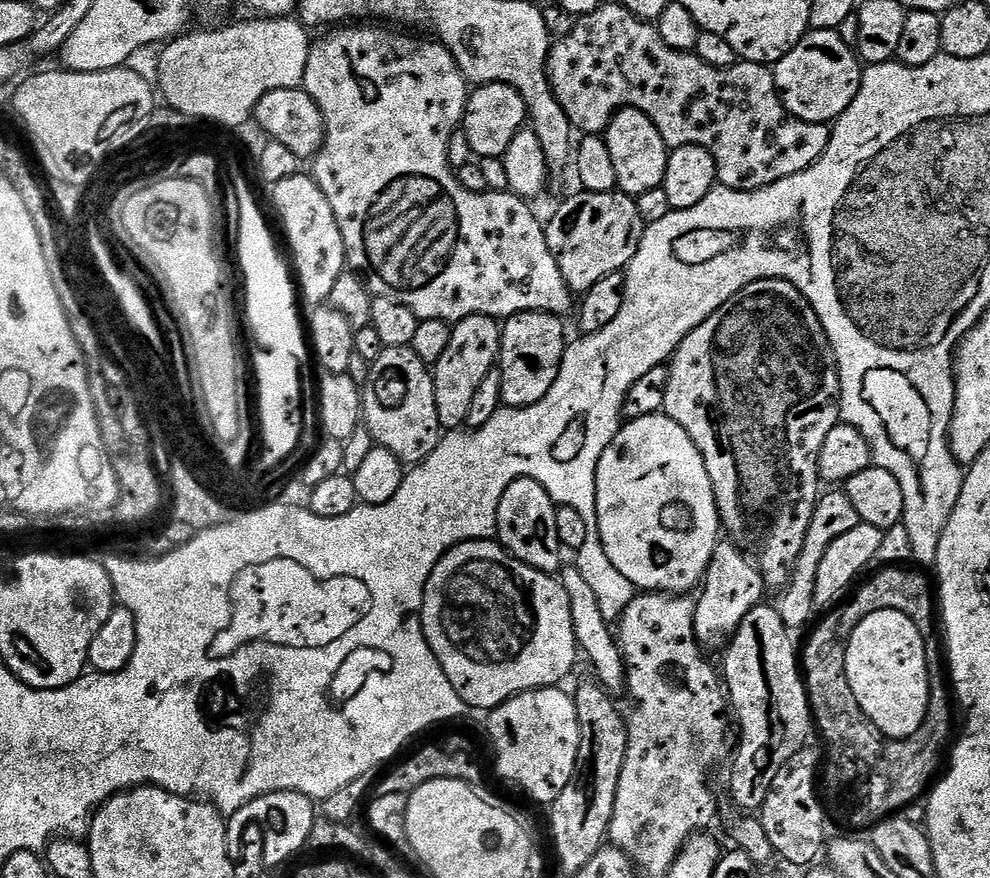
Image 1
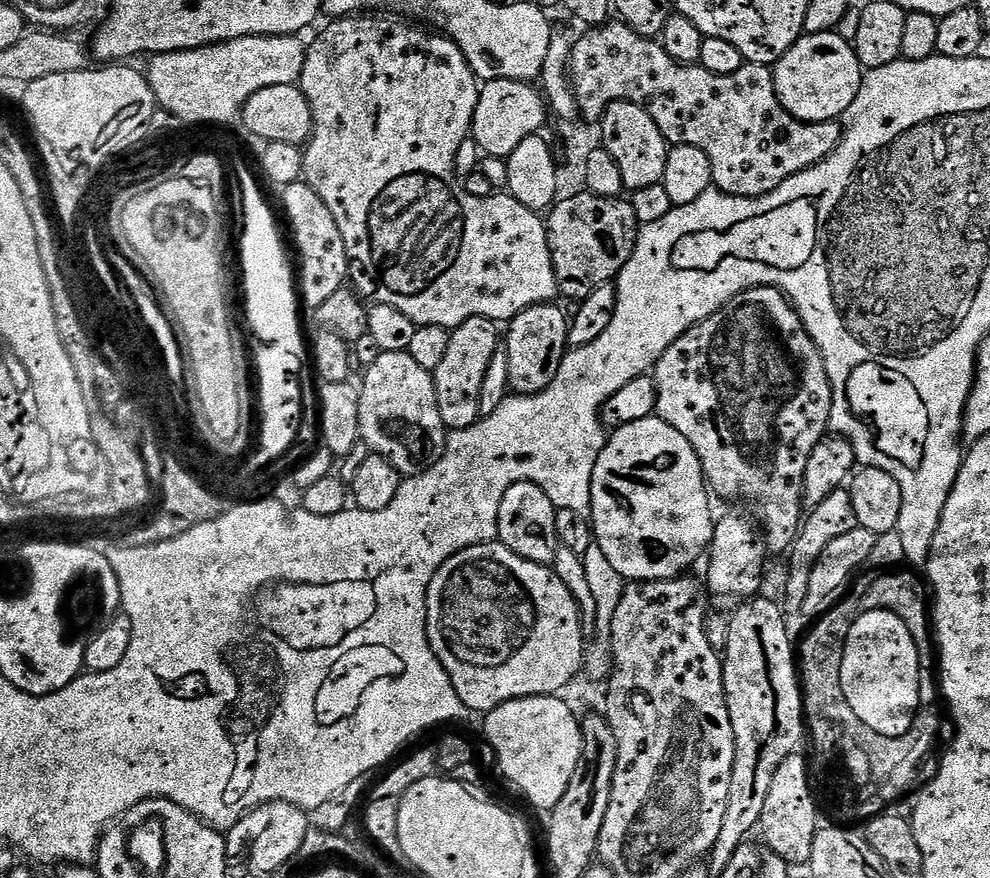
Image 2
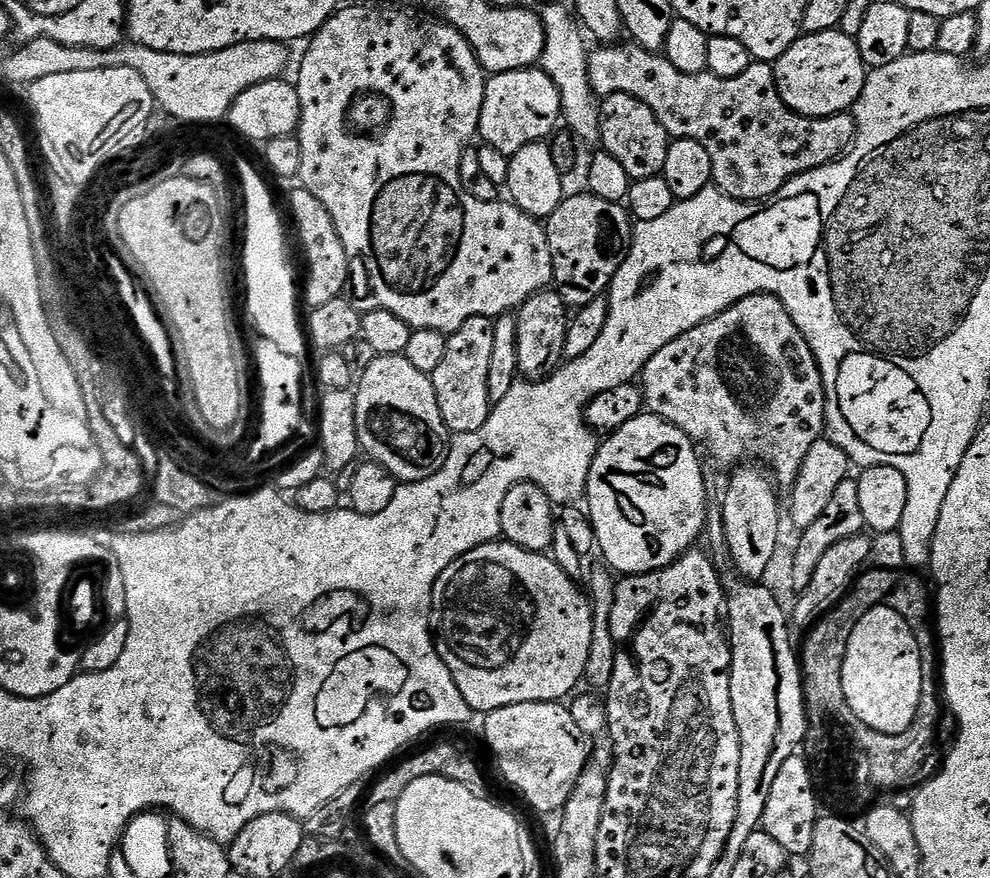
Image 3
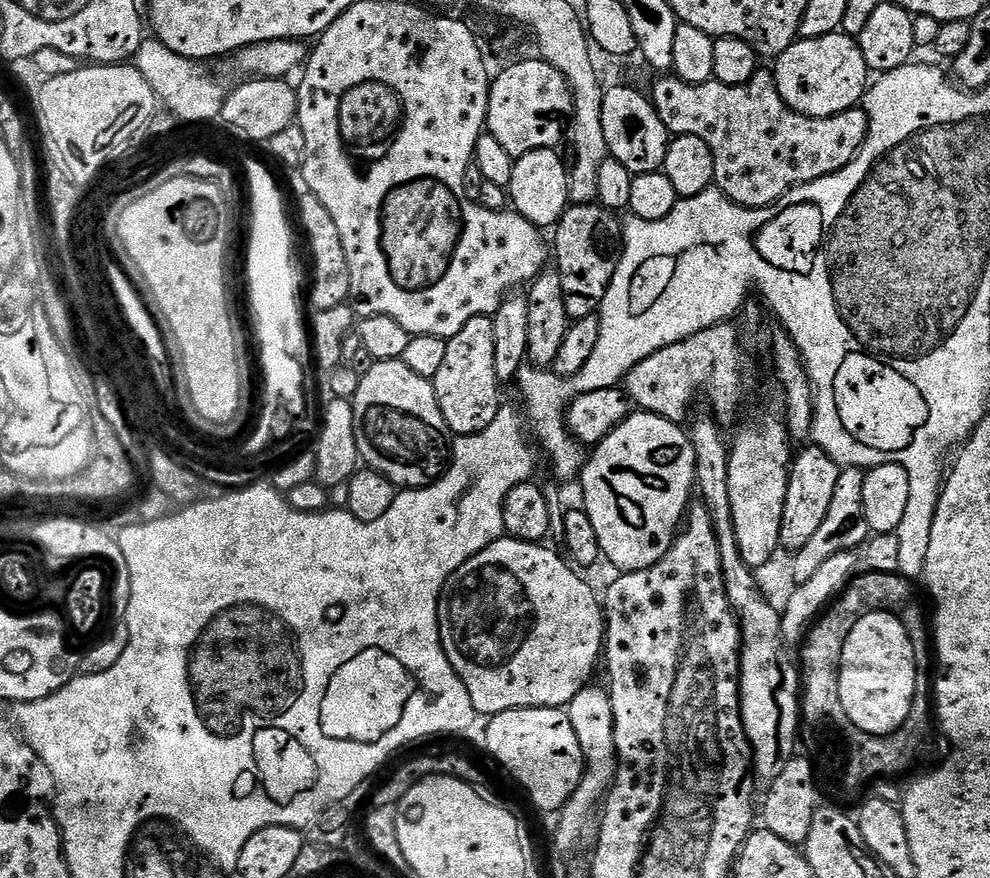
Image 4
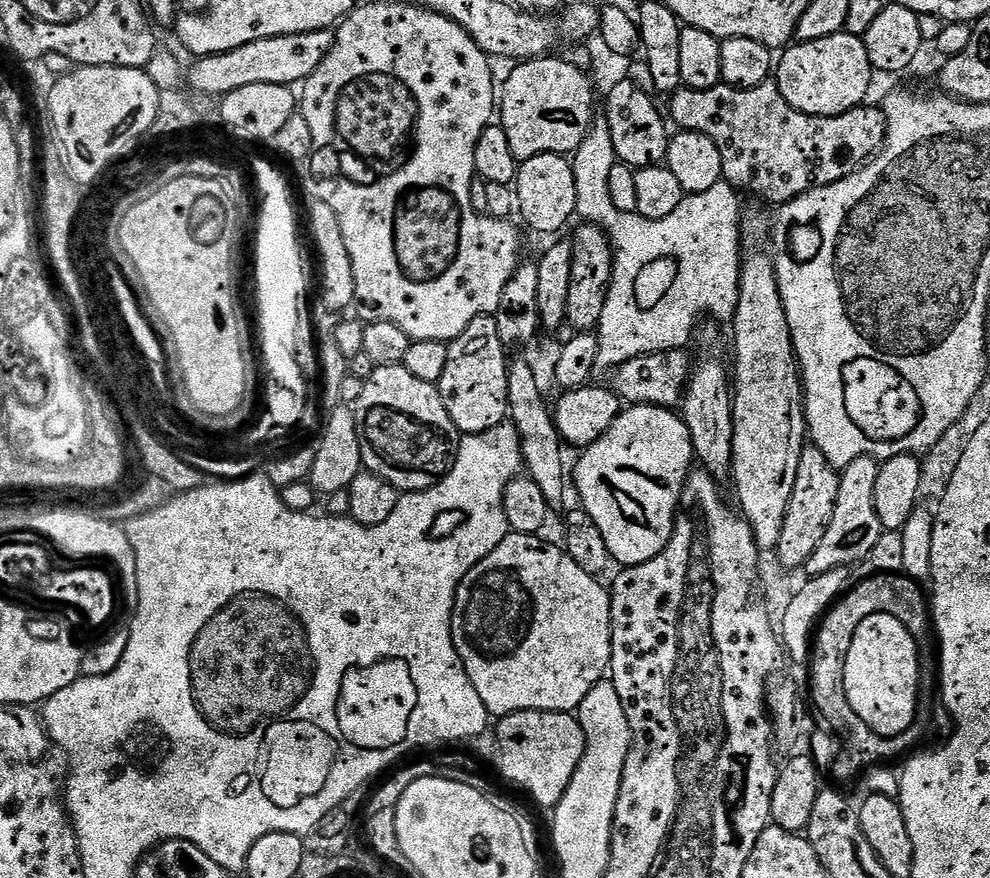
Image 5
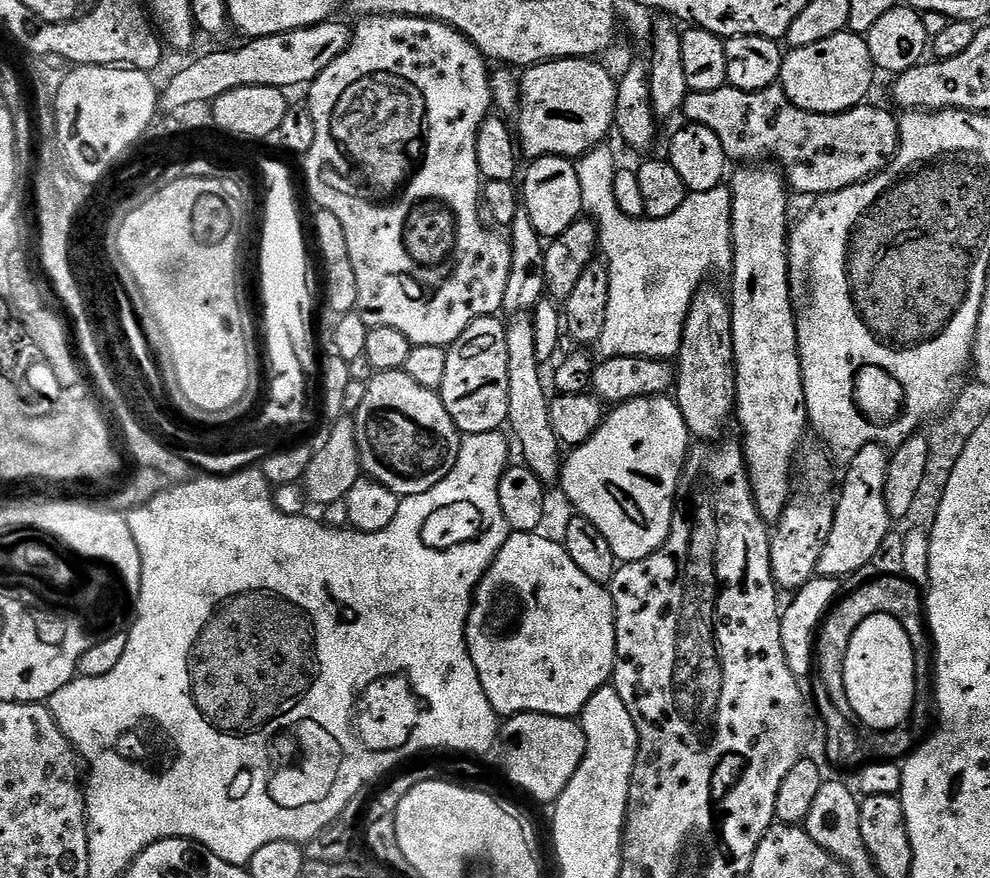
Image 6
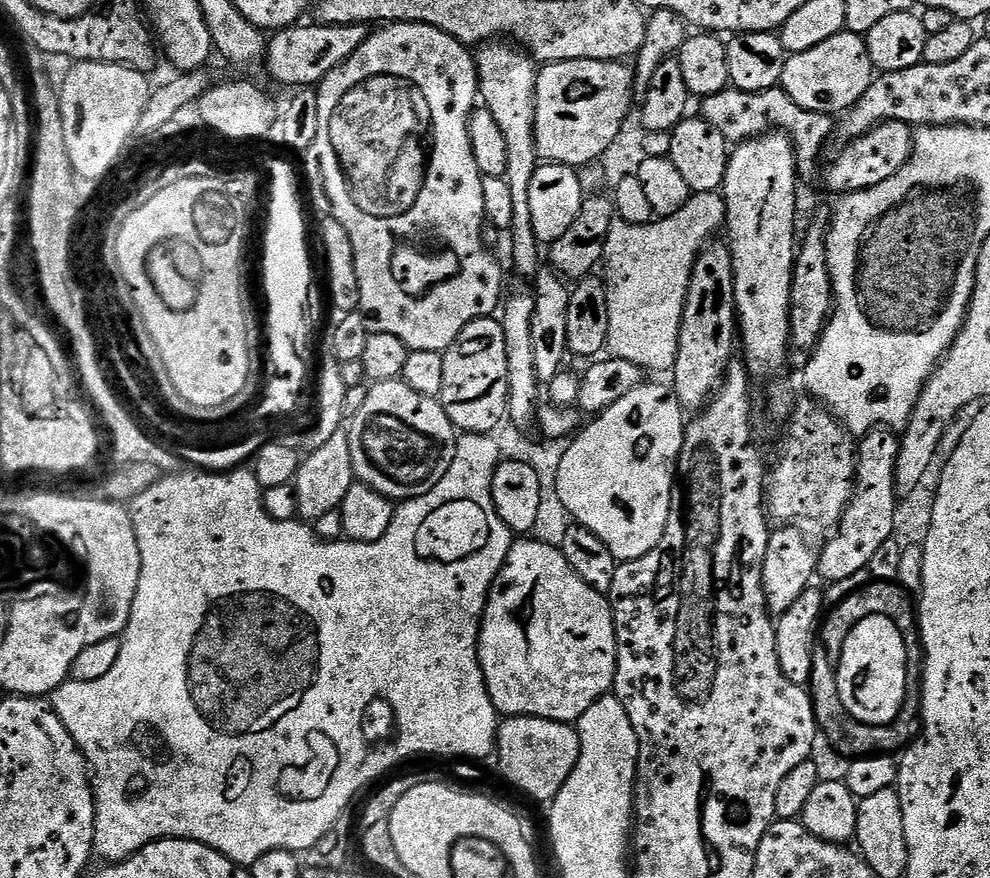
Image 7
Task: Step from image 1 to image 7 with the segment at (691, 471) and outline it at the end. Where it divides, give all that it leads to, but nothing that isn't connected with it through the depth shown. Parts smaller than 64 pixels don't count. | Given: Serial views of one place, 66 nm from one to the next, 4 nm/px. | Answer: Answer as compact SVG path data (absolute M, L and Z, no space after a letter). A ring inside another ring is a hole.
M645 382L630 390L626 398L618 398L614 406L599 413L593 420L596 420L593 424L585 423L579 429L570 450L566 451L562 459L558 469L558 497L566 506L571 519L579 527L598 534L598 538L606 542L610 554L614 554L617 561L637 560L658 546L666 530L666 522L674 514L672 480L674 484L678 476L686 413L671 387L664 385L663 388L660 384Z

